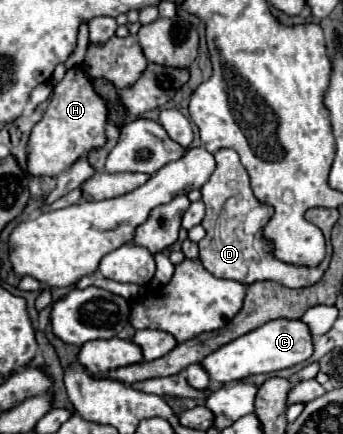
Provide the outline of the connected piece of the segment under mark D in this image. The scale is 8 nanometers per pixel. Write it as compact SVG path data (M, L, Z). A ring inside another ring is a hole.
M219 150L219 152L215 152L215 160L217 160L217 168L211 174L209 182L201 188L203 202L207 206L207 214L201 222L201 226L207 230L207 236L199 242L199 258L201 258L203 266L217 278L237 280L245 286L251 284L251 282L257 282L257 280L275 280L275 282L281 282L289 288L303 288L303 286L315 284L323 276L323 272L327 268L327 262L321 262L319 266L297 266L297 264L289 264L289 262L283 262L283 260L275 258L273 244L269 240L265 240L265 236L263 236L265 220L261 222L263 214L267 214L267 222L269 222L269 218L273 216L273 208L269 204L261 204L253 198L247 170L239 162L239 156L237 156L235 150ZM239 196L251 202L251 210L247 212L247 216L235 216L233 214L233 212L249 208L249 204L243 204ZM225 200L227 200L227 204L225 204ZM233 202L235 202L235 208L233 208ZM259 222L261 222L261 228L257 230L257 234L249 236L245 232L245 224L253 230L253 226L259 224Z

